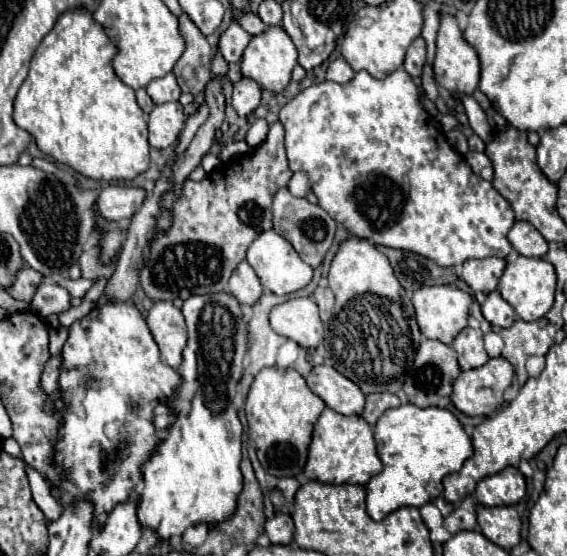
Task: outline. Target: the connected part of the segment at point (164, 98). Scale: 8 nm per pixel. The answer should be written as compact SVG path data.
M167 74L167 76L163 76L163 78L153 80L153 82L147 86L147 94L151 96L151 100L153 100L155 104L163 104L163 102L179 100L181 88L179 88L175 76L173 76L173 74Z

